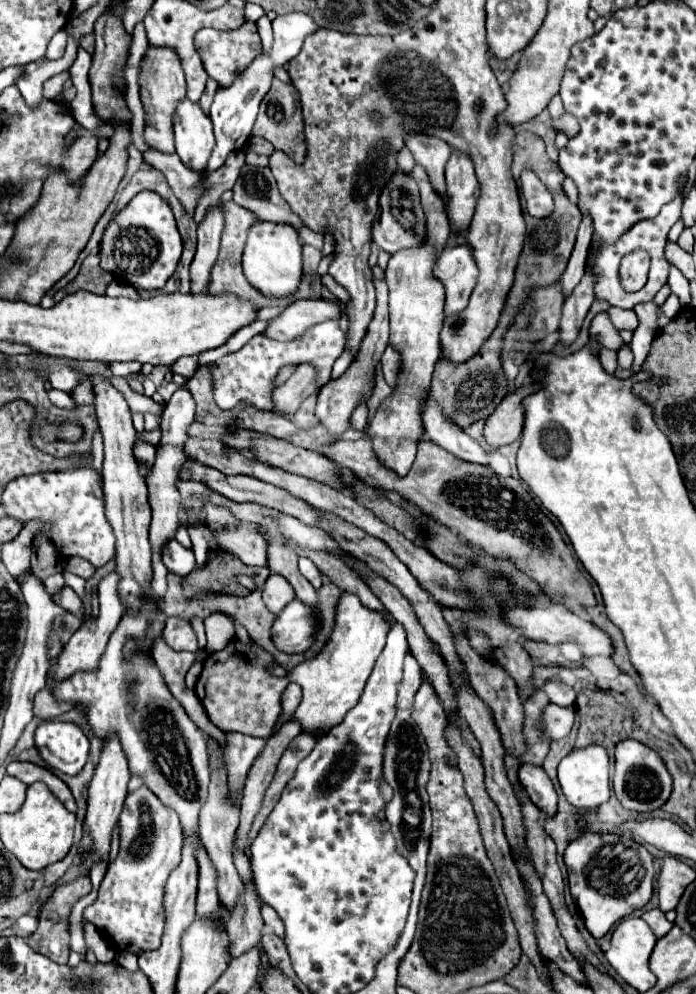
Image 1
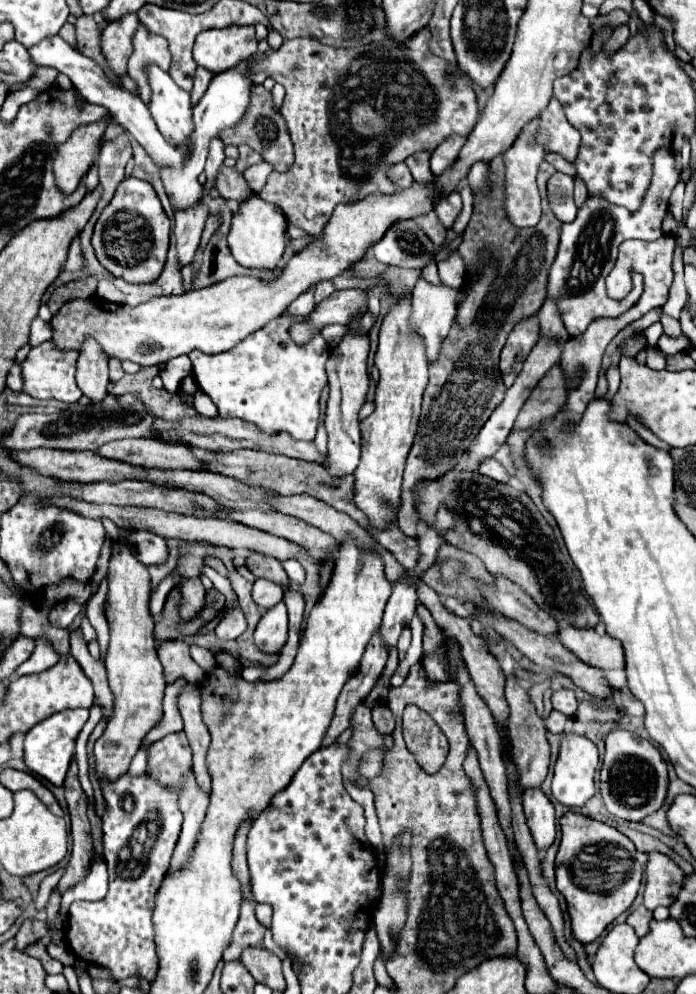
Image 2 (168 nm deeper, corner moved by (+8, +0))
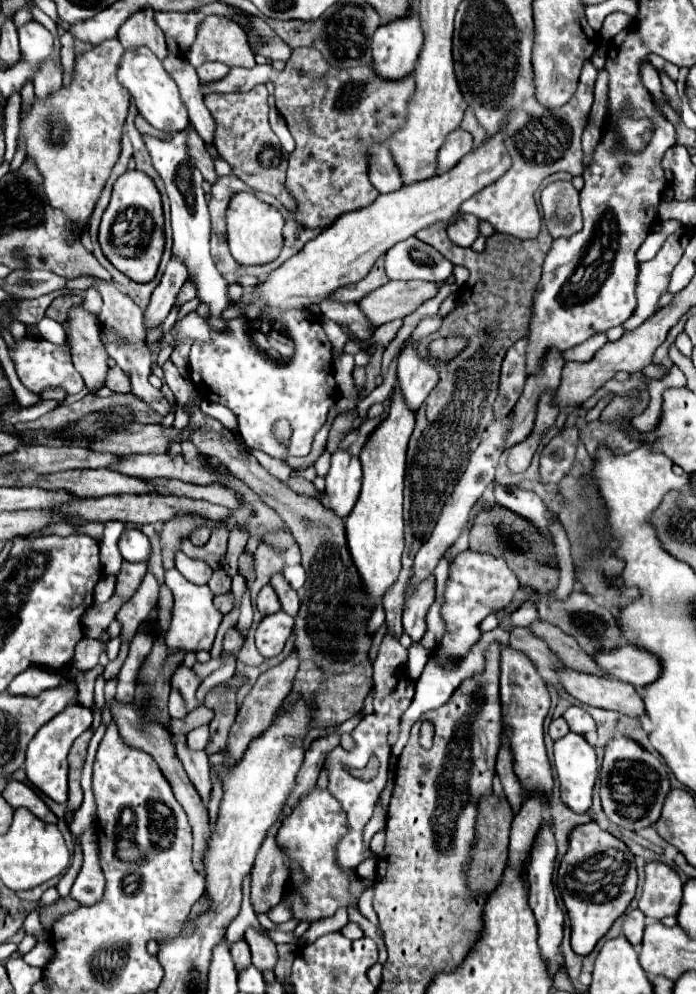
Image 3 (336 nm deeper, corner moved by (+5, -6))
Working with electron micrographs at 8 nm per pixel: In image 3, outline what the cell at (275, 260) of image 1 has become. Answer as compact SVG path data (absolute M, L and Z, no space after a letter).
M234 193L226 211L226 231L228 231L228 245L232 257L242 265L264 265L278 257L282 249L282 215L270 207L268 203L260 201L254 193Z

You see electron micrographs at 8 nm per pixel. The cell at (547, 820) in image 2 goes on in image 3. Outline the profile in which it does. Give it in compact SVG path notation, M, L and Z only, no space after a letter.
M542 823L540 833L536 835L536 845L532 849L530 857L530 867L528 867L528 887L530 887L530 907L536 915L538 921L538 947L542 953L542 959L548 965L550 975L554 977L562 967L564 967L564 957L560 953L560 943L564 935L564 913L556 903L554 887L552 887L552 869L554 869L554 857L556 857L556 841L550 825Z

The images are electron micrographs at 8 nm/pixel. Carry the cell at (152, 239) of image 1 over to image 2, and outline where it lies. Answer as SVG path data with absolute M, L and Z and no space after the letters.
M127 177L115 199L103 209L95 233L93 249L99 263L115 277L127 283L151 283L163 271L169 251L169 217L161 207L159 197L147 181Z

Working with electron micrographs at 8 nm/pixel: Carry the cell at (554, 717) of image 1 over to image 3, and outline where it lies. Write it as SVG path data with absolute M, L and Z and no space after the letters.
M562 717L552 719L552 723L550 723L550 727L548 727L548 733L550 733L550 737L552 737L552 739L564 737L568 731L570 731L570 729L568 729L568 723L566 723Z

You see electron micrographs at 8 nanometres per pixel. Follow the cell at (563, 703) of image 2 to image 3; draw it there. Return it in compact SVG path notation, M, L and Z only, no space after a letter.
M570 707L570 709L564 713L564 719L566 719L570 731L574 731L574 733L578 733L578 735L584 735L584 733L596 729L594 719L592 719L582 707Z

